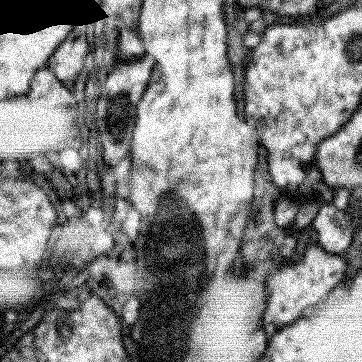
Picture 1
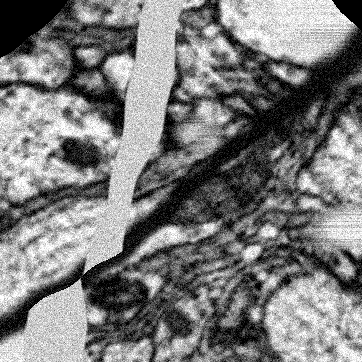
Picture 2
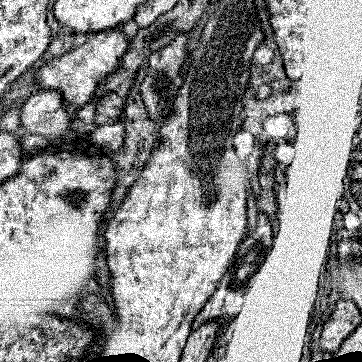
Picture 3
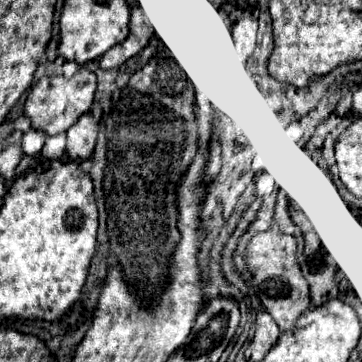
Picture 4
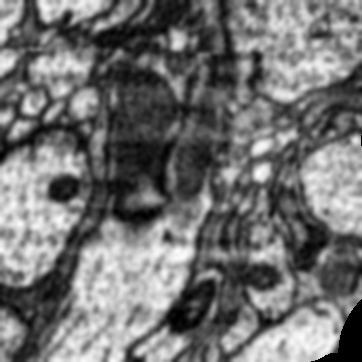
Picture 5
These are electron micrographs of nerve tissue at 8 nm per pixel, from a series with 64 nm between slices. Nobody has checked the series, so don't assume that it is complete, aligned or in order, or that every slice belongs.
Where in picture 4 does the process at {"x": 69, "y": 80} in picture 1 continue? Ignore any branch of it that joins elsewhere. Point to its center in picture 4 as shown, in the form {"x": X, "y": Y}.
{"x": 268, "y": 333}

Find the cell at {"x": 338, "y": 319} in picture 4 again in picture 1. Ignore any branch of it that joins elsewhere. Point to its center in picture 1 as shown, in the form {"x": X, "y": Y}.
{"x": 0, "y": 67}

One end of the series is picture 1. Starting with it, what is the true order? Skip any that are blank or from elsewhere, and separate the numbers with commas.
1, 3, 2, 5, 4

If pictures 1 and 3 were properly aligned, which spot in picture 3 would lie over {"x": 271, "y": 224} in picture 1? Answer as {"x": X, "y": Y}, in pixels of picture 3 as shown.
{"x": 131, "y": 127}

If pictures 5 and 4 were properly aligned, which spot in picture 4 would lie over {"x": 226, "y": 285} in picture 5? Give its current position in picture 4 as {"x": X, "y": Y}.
{"x": 245, "y": 299}

